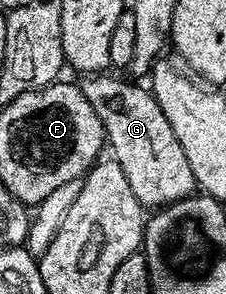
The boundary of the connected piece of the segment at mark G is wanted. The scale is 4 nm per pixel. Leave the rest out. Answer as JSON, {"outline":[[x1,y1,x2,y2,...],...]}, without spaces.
{"outline":[[103,71,83,76,80,88,102,121,108,149,114,152,111,153,113,160,120,163,124,179,128,179,128,187,132,187,132,195,136,195,144,207,161,207,191,196,196,186,192,167,188,167,188,155,184,155,184,147,180,147,180,139,176,139,172,123,168,123,153,92,110,75]]}

